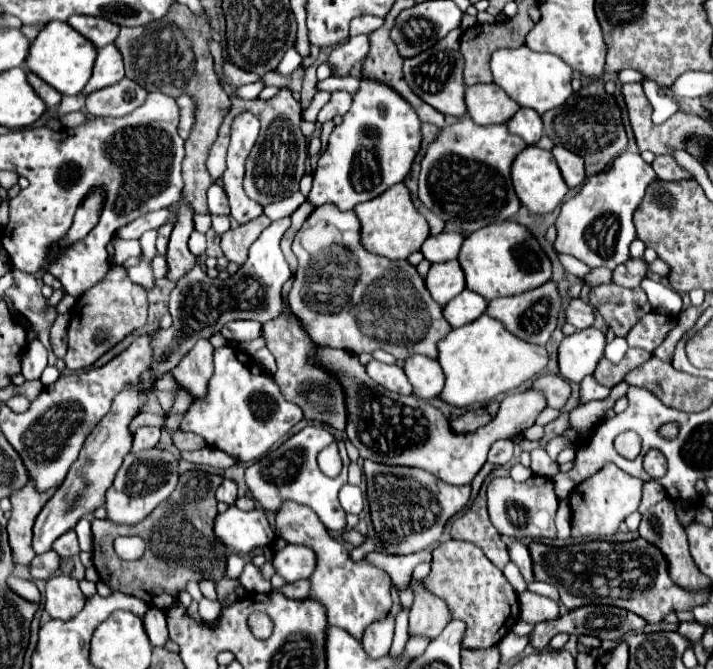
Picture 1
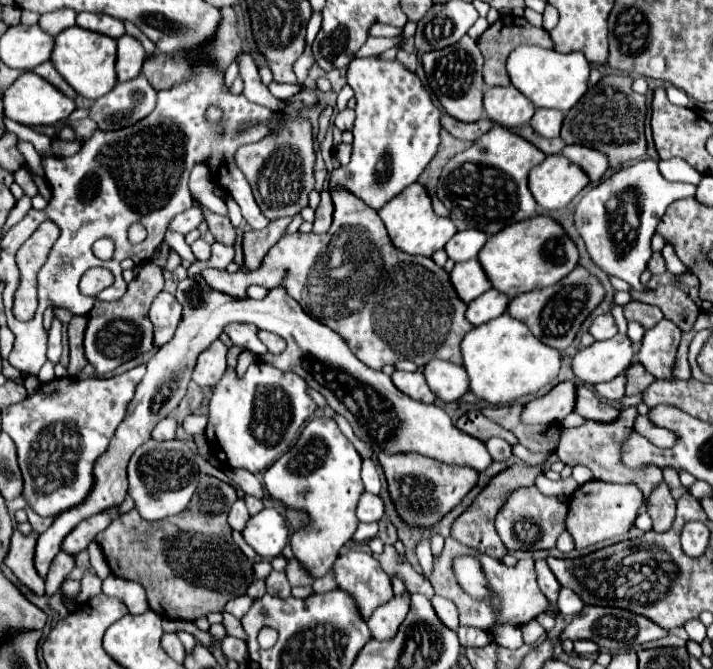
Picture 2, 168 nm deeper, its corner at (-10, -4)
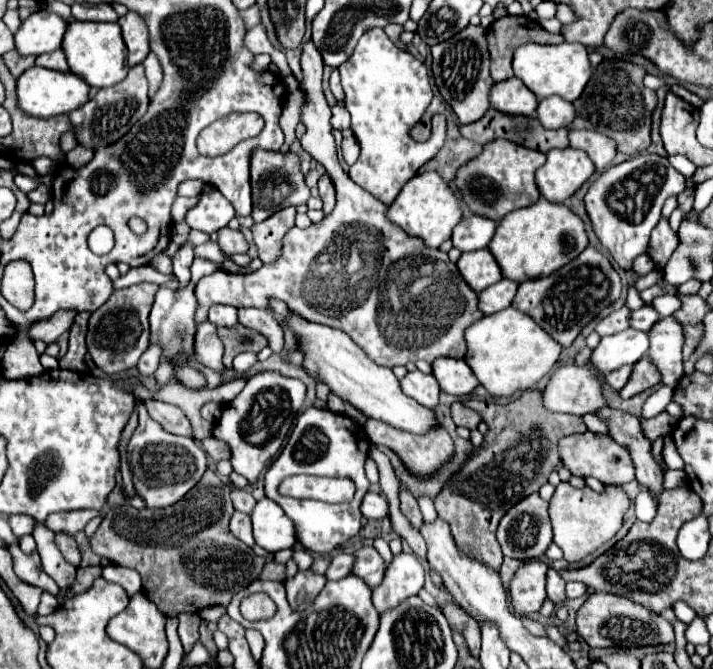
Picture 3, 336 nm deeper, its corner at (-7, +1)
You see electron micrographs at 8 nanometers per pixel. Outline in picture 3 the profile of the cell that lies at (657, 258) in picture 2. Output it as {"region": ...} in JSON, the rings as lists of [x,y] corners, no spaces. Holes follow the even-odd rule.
{"region":[[[661,218],[659,226],[653,228],[651,232],[651,242],[649,242],[649,256],[655,262],[657,268],[663,268],[667,264],[667,260],[671,258],[671,254],[675,252],[675,248],[679,246],[679,238],[677,234],[671,230],[669,220]]]}

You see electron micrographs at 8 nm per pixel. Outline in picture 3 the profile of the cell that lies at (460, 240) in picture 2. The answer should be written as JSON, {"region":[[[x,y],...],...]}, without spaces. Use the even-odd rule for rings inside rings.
{"region":[[[471,214],[471,216],[463,218],[455,226],[453,238],[451,238],[453,246],[459,248],[461,252],[471,252],[471,250],[485,248],[493,238],[495,228],[497,228],[497,224],[493,220],[477,216],[477,214]]]}

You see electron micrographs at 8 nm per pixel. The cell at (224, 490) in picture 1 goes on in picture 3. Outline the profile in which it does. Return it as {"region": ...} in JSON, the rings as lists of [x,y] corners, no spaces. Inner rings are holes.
{"region":[[[235,512],[233,518],[231,518],[231,532],[233,532],[241,542],[245,542],[247,546],[253,546],[253,544],[255,544],[253,530],[251,530],[251,516],[247,516],[247,514],[243,514],[243,512]]]}

